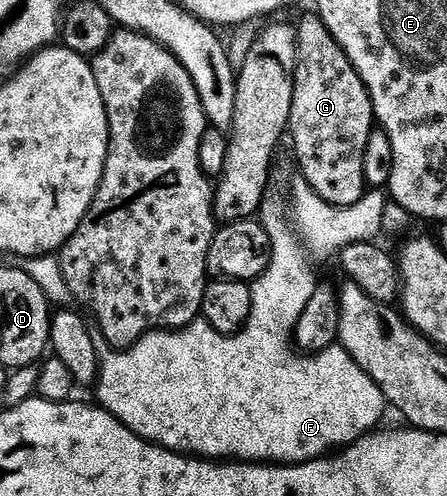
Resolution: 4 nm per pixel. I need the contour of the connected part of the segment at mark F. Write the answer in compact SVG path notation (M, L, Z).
M264 284L252 286L250 320L238 334L219 334L214 332L214 328L210 328L208 322L197 320L189 326L181 326L179 330L158 330L146 334L128 349L114 352L113 347L105 343L100 329L90 329L90 340L94 340L94 348L100 351L100 377L94 387L94 393L100 397L99 405L113 418L117 418L123 426L133 430L139 438L155 442L157 446L162 446L166 450L174 450L185 456L199 456L204 460L235 460L241 464L299 466L301 462L312 462L316 458L323 458L329 452L357 442L365 434L373 433L383 423L380 421L384 418L384 410L386 411L386 399L382 388L374 384L371 376L352 359L350 352L346 352L339 344L328 346L317 354L297 352L294 349L294 335L298 320L304 311L303 301L284 302L283 296L276 294L274 287L260 285Z

